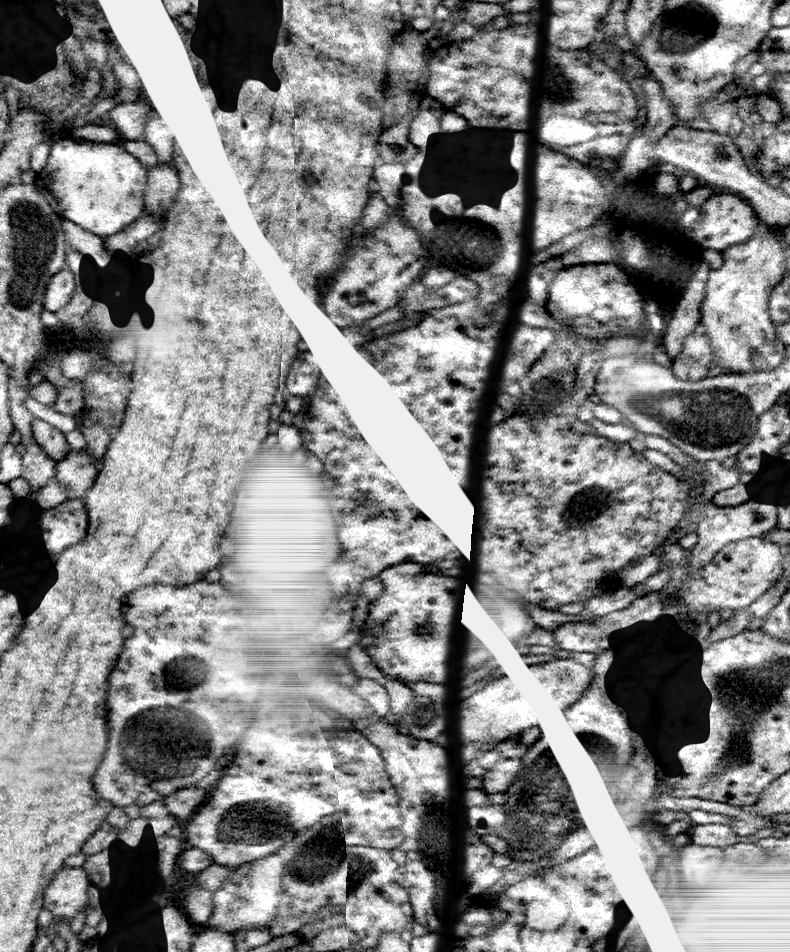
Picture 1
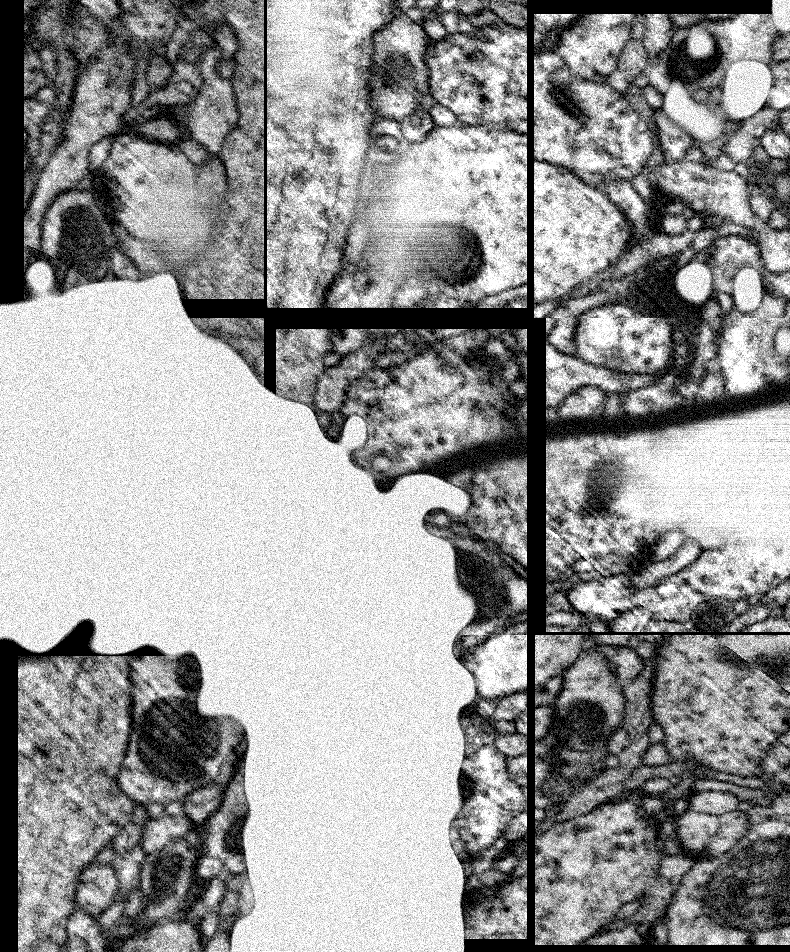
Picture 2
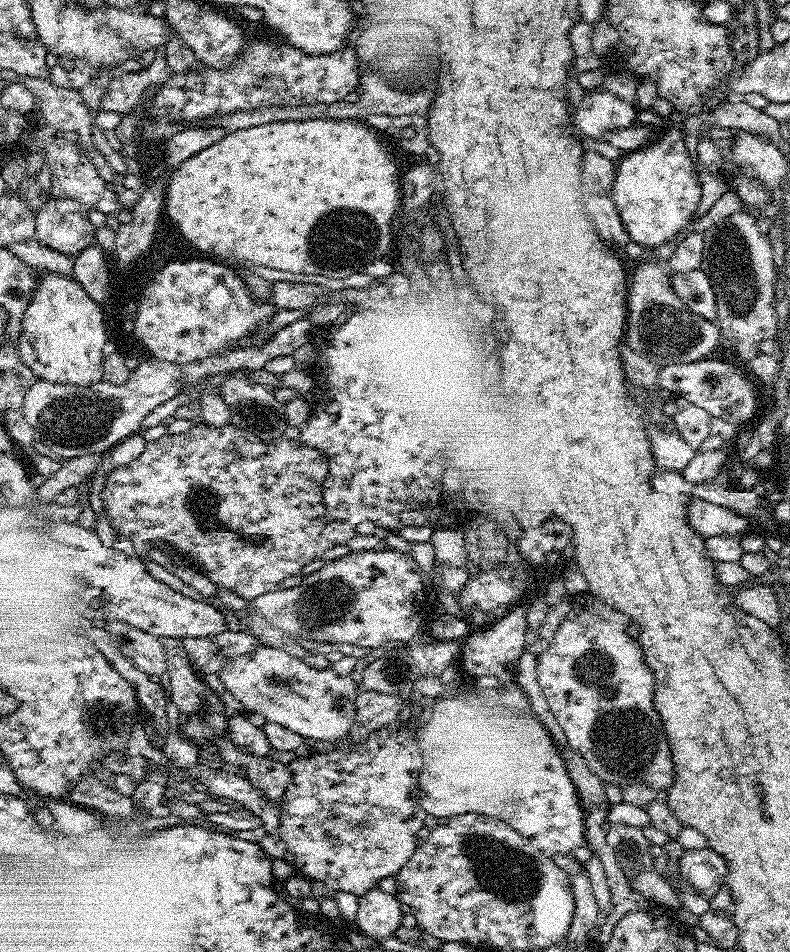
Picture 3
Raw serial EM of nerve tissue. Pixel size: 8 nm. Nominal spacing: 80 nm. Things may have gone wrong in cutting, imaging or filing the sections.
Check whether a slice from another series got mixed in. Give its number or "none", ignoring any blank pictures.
none

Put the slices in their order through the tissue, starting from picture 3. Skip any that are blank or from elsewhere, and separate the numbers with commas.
3, 2, 1

